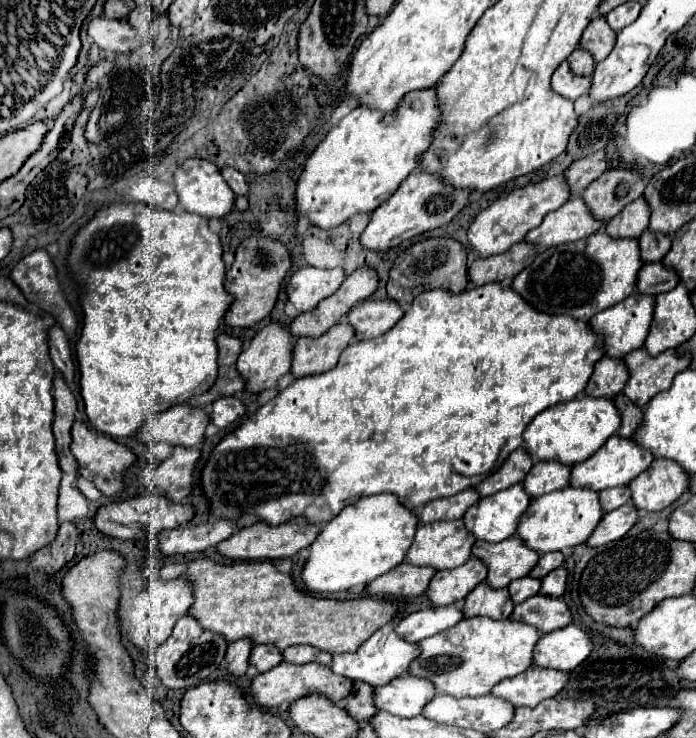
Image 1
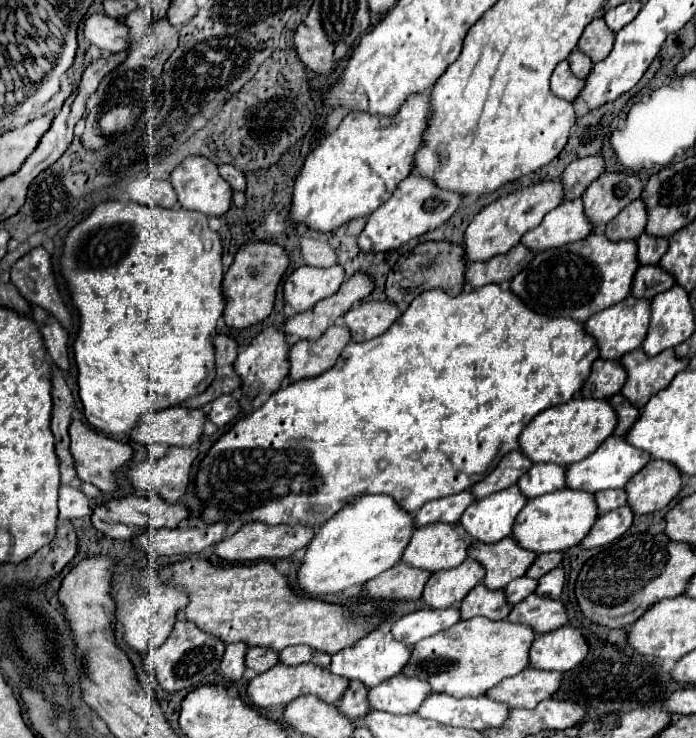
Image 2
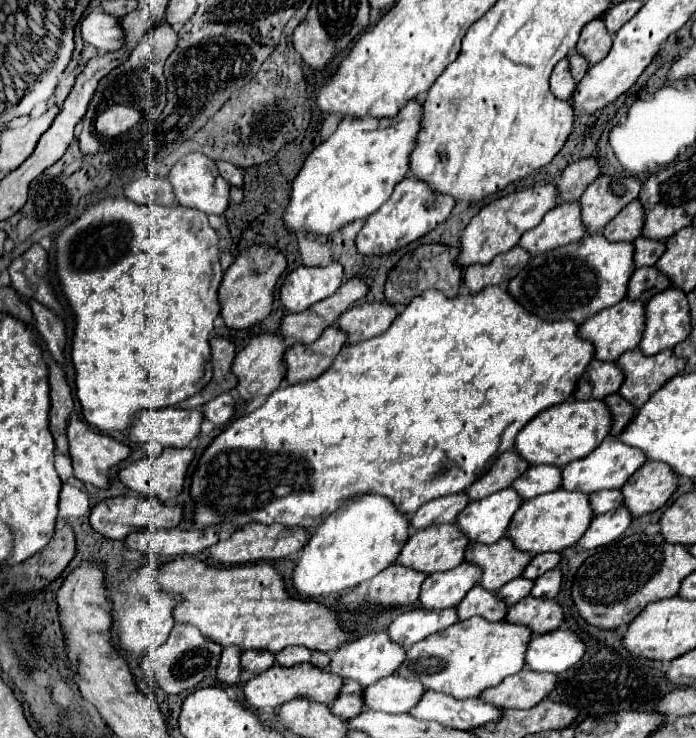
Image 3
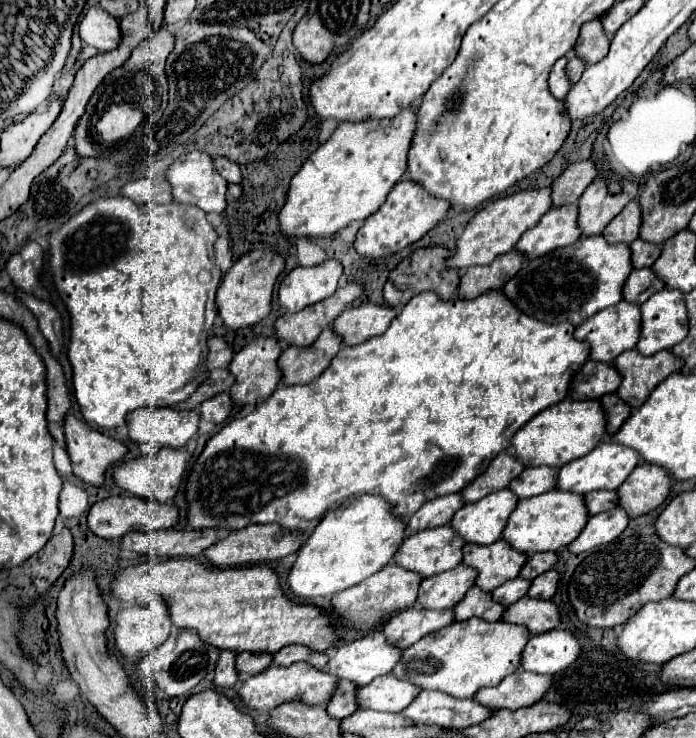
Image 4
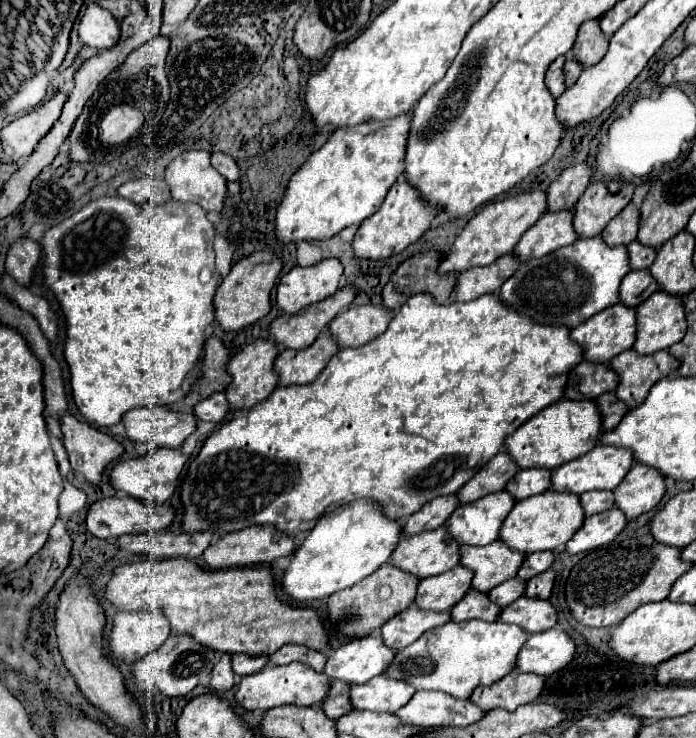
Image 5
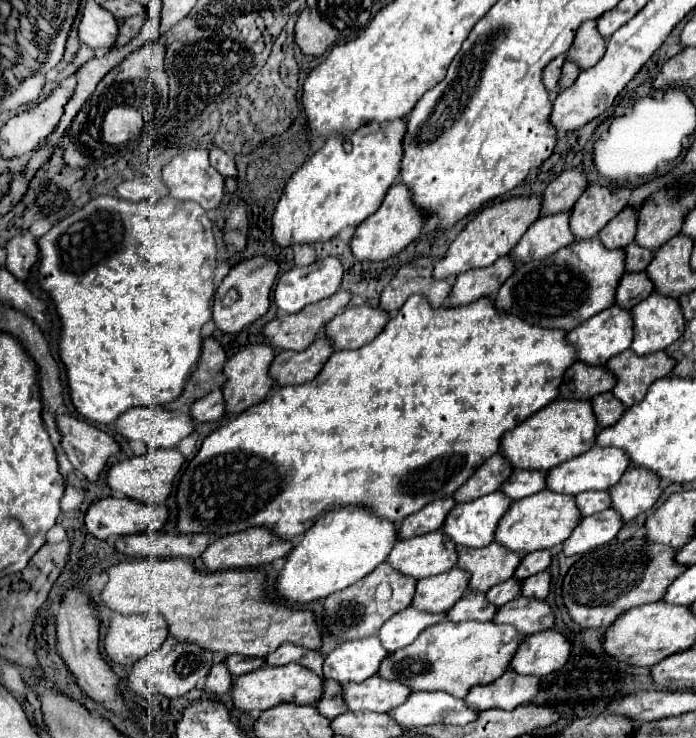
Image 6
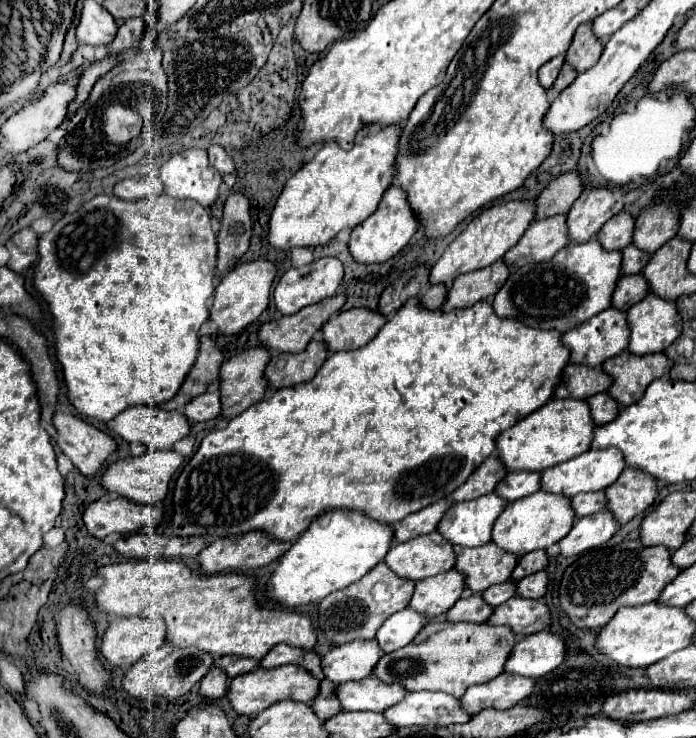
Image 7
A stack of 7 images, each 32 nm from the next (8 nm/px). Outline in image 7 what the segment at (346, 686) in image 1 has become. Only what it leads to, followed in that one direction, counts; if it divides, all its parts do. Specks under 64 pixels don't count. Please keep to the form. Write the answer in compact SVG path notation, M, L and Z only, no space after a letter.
M286 664L286 666L272 668L272 670L256 668L254 672L240 674L230 680L230 686L226 692L232 710L238 714L246 714L246 716L258 714L258 712L266 710L270 704L284 700L284 698L308 704L308 700L312 700L316 694L318 694L318 680L312 678L312 674L308 674L304 668L300 668L296 664Z

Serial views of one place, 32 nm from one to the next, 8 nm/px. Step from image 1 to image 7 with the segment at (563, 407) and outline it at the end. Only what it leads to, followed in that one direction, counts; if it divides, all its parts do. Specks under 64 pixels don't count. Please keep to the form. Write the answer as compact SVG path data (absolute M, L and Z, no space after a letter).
M572 398L548 400L536 412L528 414L512 428L498 434L496 438L498 458L506 466L506 470L542 472L544 468L556 466L586 452L588 444L592 442L592 428L594 422L586 400L572 400Z

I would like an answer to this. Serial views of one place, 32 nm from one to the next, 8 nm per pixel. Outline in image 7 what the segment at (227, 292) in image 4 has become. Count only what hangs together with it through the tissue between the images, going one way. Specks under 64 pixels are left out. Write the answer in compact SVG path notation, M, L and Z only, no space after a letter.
M254 260L248 264L240 264L232 268L224 280L218 284L214 292L214 302L210 308L210 320L218 326L218 330L226 336L238 334L248 324L256 322L258 316L268 308L270 302L270 286L276 276L276 266L268 260Z

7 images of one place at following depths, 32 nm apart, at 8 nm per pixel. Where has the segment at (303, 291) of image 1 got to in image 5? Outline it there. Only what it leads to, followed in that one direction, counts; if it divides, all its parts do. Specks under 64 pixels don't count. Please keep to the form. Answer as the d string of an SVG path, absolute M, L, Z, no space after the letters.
M326 258L314 266L294 266L280 278L276 288L276 304L286 314L296 314L304 306L332 296L340 286L342 264L336 258Z

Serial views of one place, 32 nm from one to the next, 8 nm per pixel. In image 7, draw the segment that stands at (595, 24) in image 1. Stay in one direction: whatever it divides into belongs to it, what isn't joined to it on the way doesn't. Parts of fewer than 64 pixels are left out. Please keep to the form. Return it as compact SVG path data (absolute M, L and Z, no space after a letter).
M582 24L576 34L574 40L566 52L566 64L572 66L576 72L584 72L588 68L592 68L598 58L602 56L602 42L592 34L592 24Z

